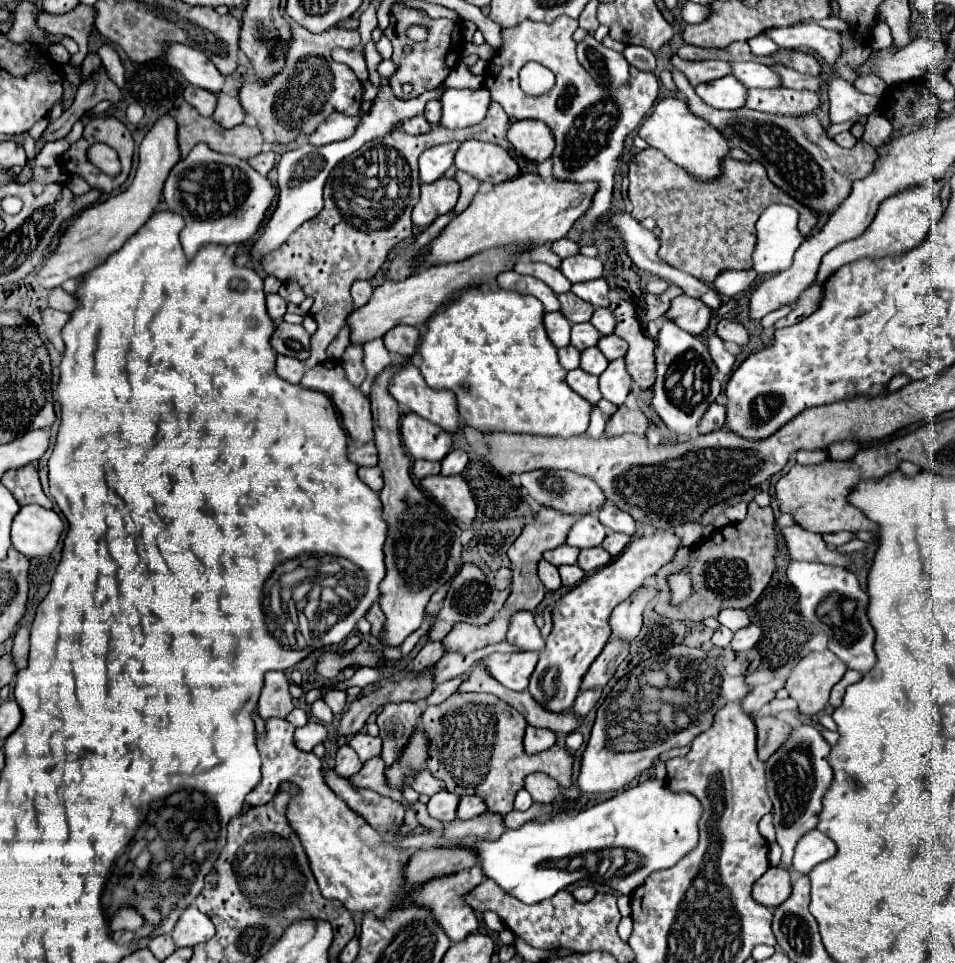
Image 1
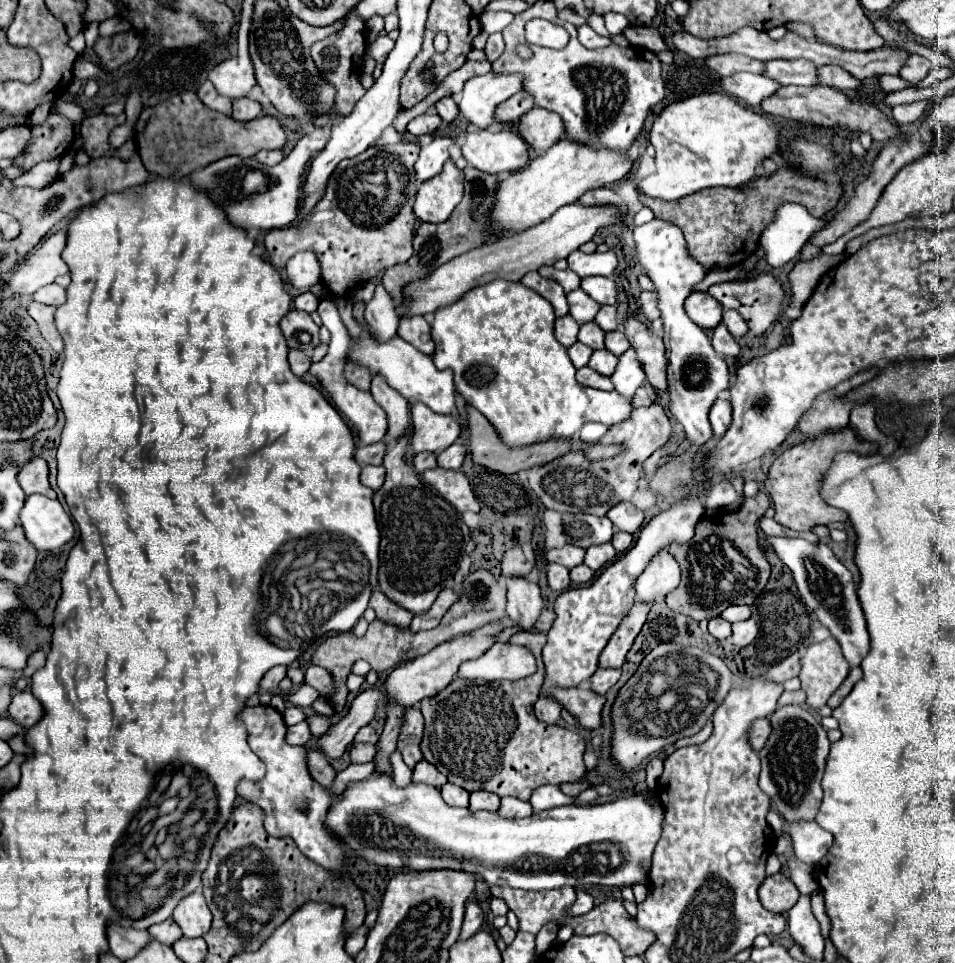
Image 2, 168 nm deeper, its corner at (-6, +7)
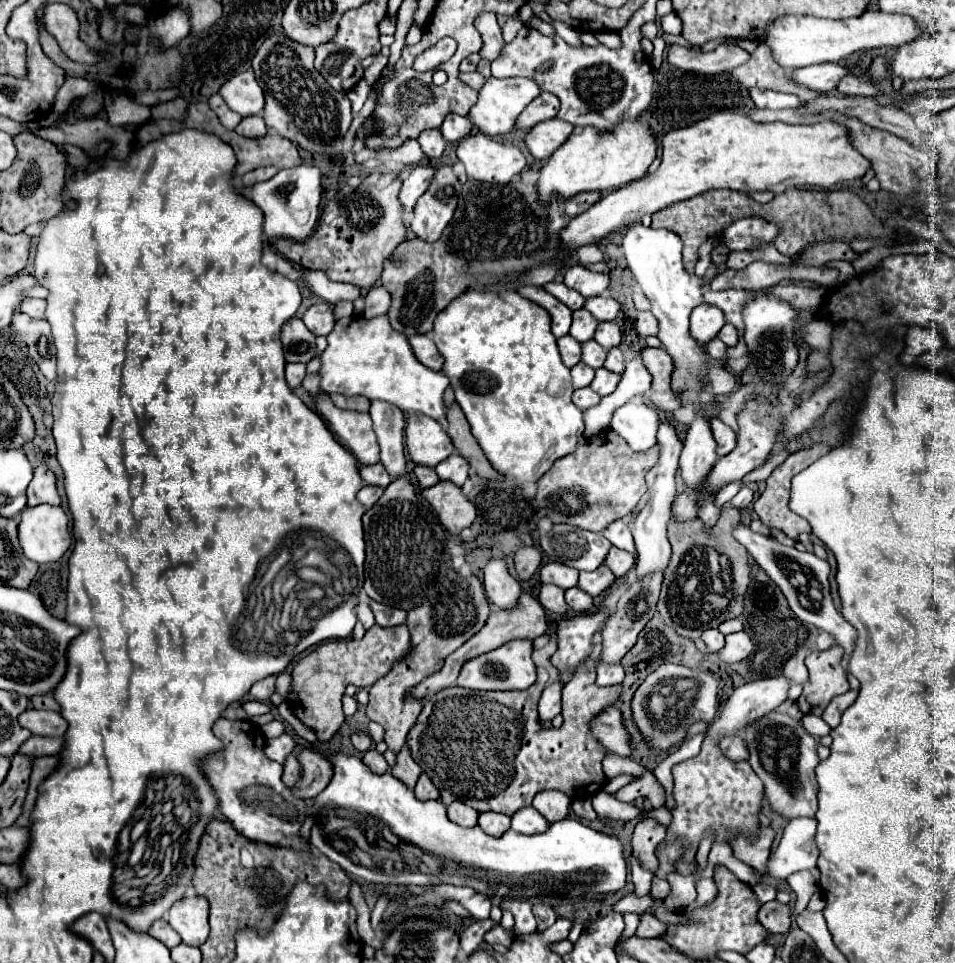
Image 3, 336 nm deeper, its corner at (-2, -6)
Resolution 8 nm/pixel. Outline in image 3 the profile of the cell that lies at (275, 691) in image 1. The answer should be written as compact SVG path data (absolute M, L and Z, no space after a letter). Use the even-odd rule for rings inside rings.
M266 677L266 679L260 679L252 685L250 689L250 695L256 699L256 701L268 701L270 695L274 693L274 679L276 677Z

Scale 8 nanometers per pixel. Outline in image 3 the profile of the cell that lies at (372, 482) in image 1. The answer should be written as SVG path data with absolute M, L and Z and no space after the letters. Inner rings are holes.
M366 485L366 487L362 487L360 493L358 493L358 501L360 501L366 509L370 509L370 507L382 497L382 493L384 493L384 489L380 489L380 487L372 487L372 485Z

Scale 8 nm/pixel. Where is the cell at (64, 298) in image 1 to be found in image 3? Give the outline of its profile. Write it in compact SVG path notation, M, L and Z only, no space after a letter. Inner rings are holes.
M24 299L20 305L20 311L30 315L32 319L44 319L44 309L46 309L44 299Z

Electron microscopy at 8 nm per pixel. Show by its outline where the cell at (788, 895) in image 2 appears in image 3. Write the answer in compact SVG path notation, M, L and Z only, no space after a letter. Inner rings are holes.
M776 899L770 903L764 903L758 911L758 921L770 933L788 933L790 923L792 923L790 921L790 907L776 901Z

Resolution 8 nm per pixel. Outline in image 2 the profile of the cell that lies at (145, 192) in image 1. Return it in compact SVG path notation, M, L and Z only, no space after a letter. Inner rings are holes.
M66 228L52 234L46 244L36 248L24 264L16 268L10 282L4 288L4 296L10 294L34 294L38 288L52 284L58 276L68 274L70 268L62 260L62 250L66 246Z

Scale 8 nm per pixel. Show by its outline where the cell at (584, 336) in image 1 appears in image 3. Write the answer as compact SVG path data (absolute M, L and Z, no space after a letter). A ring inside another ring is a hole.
M594 339L582 343L582 361L584 361L586 365L590 365L592 369L600 369L600 367L604 365L606 353L608 353L608 351L602 349Z

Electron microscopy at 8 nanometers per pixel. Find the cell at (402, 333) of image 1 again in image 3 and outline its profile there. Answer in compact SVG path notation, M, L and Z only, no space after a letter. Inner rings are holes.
M428 335L410 337L410 345L412 345L412 349L414 349L416 359L420 359L426 367L430 367L430 369L434 369L434 371L440 371L440 369L442 369L444 357L438 353L434 341L432 341Z

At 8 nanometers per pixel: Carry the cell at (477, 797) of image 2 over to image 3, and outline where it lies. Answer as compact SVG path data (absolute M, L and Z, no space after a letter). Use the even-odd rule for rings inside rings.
M480 813L478 825L492 837L502 837L510 829L510 817L502 813Z

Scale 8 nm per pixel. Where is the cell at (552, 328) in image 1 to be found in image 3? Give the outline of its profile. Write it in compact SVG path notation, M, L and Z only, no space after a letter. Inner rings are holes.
M566 335L566 337L558 339L558 347L560 347L562 363L564 363L566 367L574 367L574 365L580 361L580 357L582 357L582 347L580 347L580 343L578 343L574 337Z

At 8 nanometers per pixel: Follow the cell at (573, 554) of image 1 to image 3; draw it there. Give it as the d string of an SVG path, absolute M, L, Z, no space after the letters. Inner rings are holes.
M546 563L540 569L540 579L542 583L552 583L558 585L560 589L572 589L578 583L578 573L576 569L568 567L568 565L560 565L560 563Z

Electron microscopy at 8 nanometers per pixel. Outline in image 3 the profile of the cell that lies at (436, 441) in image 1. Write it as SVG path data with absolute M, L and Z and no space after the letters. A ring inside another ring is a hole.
M410 415L406 419L404 443L410 459L416 465L426 467L436 467L454 451L452 441L448 441L448 435L440 423L424 415Z

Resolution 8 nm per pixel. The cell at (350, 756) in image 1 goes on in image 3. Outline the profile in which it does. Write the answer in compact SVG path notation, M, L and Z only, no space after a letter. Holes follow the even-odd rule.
M368 749L368 751L362 755L362 759L364 759L364 763L366 763L374 773L386 773L386 771L390 769L388 763L386 763L386 759L384 759L384 755L378 753L376 749Z

